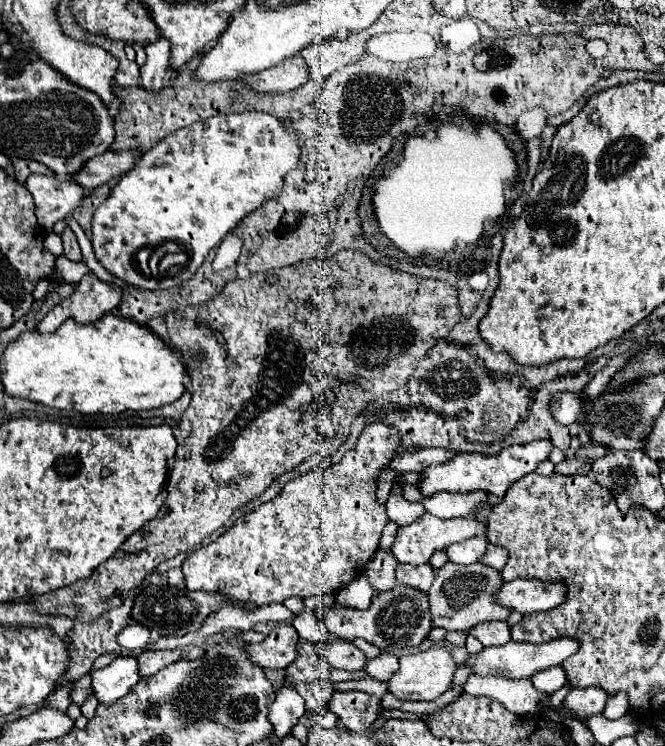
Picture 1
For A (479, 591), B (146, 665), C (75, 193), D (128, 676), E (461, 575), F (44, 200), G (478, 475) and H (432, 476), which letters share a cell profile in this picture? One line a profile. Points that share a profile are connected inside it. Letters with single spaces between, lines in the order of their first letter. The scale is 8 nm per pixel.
A E
B
C F
D
G H

